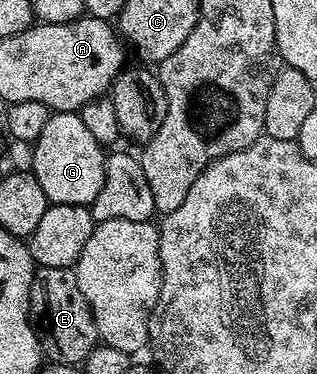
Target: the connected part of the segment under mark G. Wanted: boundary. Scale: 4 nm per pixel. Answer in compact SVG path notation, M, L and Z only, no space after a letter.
M52 113L49 124L45 124L41 136L37 136L32 150L35 151L31 154L29 170L37 184L41 184L48 203L90 207L91 202L97 200L97 192L101 192L101 184L105 184L105 150L93 140L78 113Z

